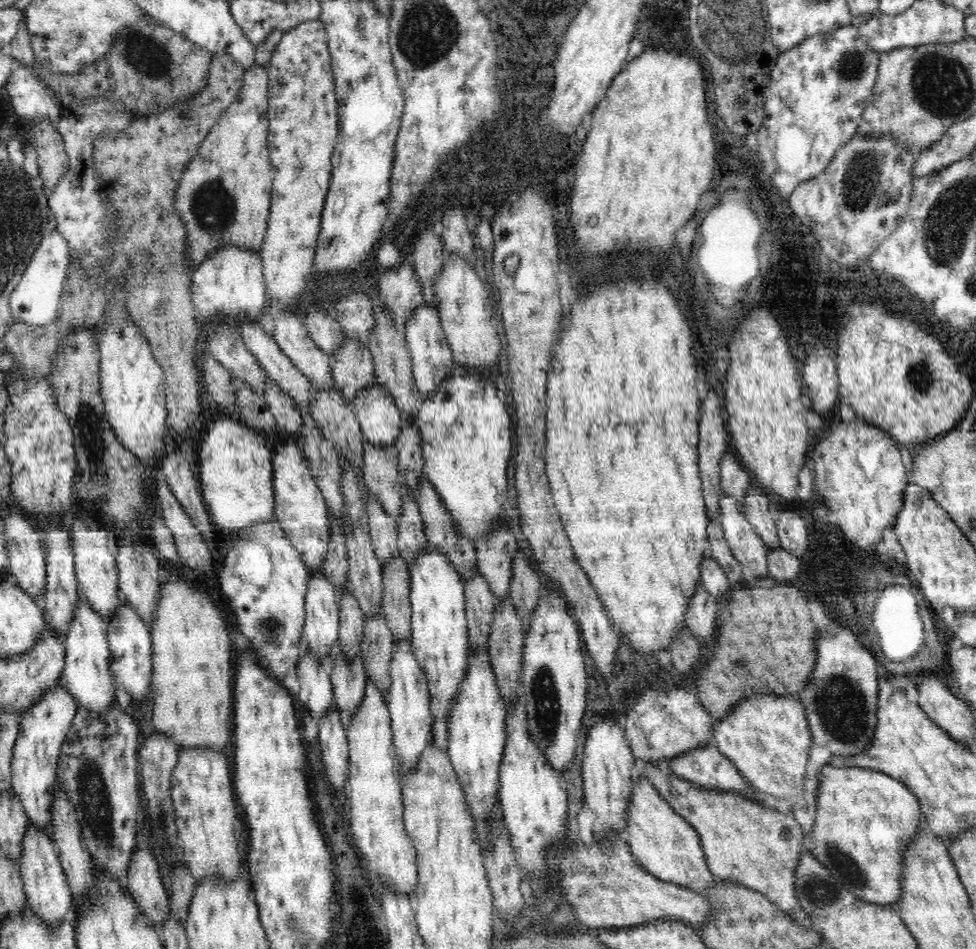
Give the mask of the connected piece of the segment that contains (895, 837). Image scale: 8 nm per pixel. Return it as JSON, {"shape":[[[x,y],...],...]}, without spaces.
{"shape":[[[828,762],[817,772],[816,816],[812,834],[805,836],[810,844],[809,854],[859,900],[886,906],[898,902],[902,898],[902,856],[908,844],[918,836],[920,828],[918,799],[905,784],[879,770],[848,766],[838,768]]]}

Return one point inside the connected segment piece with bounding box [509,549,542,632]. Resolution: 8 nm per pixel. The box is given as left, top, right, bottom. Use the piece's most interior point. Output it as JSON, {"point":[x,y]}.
{"point":[524,591]}

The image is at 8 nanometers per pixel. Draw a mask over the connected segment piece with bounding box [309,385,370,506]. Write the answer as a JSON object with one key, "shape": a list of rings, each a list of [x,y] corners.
{"shape":[[[312,387],[312,394],[310,394],[311,403],[309,406],[309,411],[312,413],[313,420],[316,422],[317,428],[322,432],[322,435],[326,437],[326,440],[332,441],[334,449],[338,451],[339,457],[341,459],[346,459],[350,461],[350,465],[354,465],[354,469],[358,471],[360,475],[360,487],[362,487],[362,498],[363,504],[366,506],[368,502],[367,496],[370,495],[367,486],[363,484],[361,468],[363,465],[363,445],[364,438],[363,433],[360,427],[360,424],[357,421],[354,411],[350,408],[351,401],[346,400],[340,392],[334,390],[334,392],[325,392],[325,390],[319,390],[318,388]]]}

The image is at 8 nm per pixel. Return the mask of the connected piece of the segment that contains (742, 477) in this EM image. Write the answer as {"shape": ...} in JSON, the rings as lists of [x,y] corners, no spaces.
{"shape":[[[731,447],[722,455],[719,471],[720,482],[726,495],[739,502],[744,502],[744,495],[747,493],[746,489],[750,484],[750,476],[734,455]]]}

